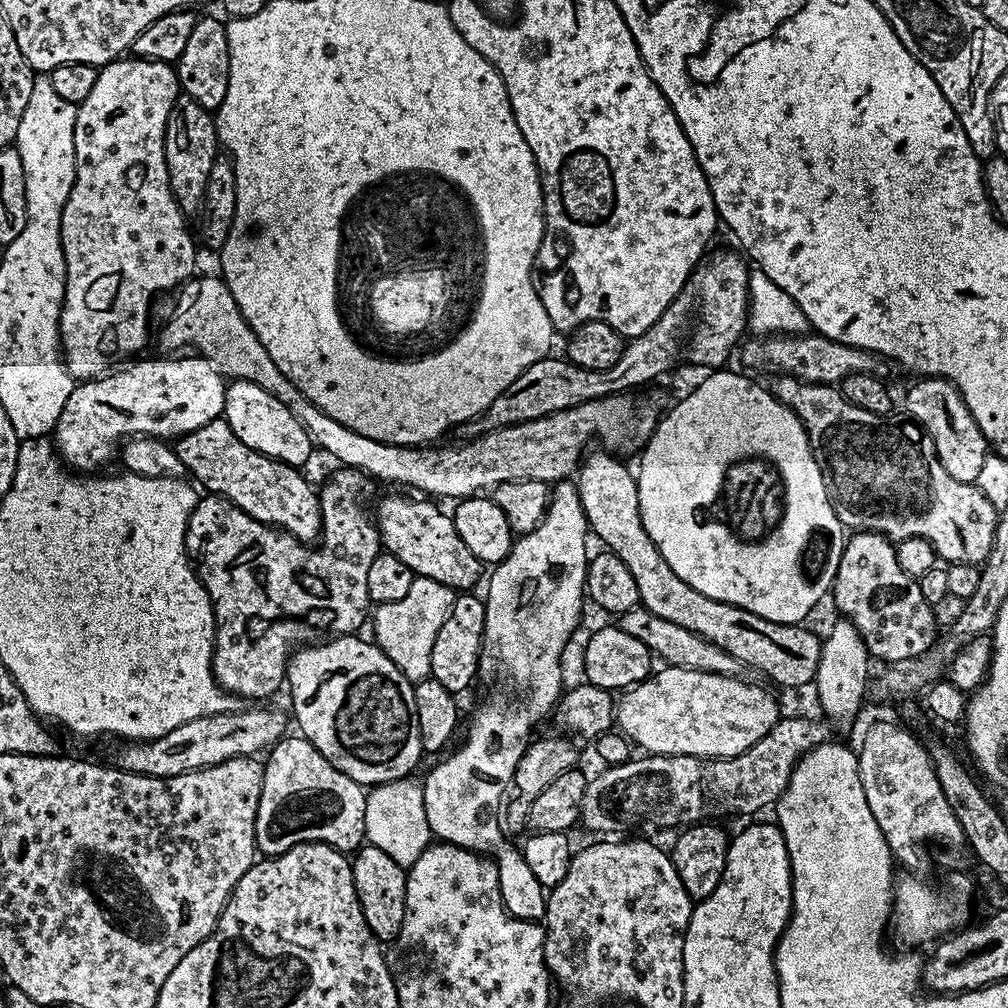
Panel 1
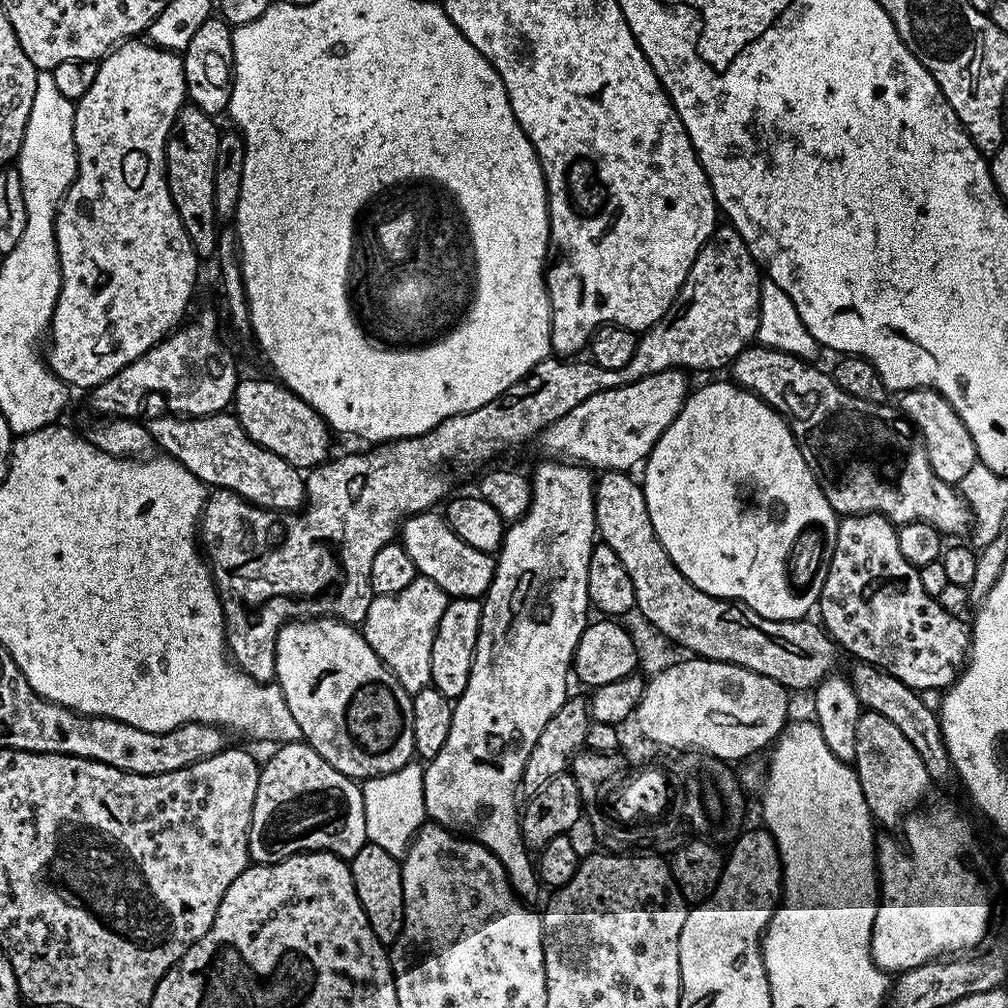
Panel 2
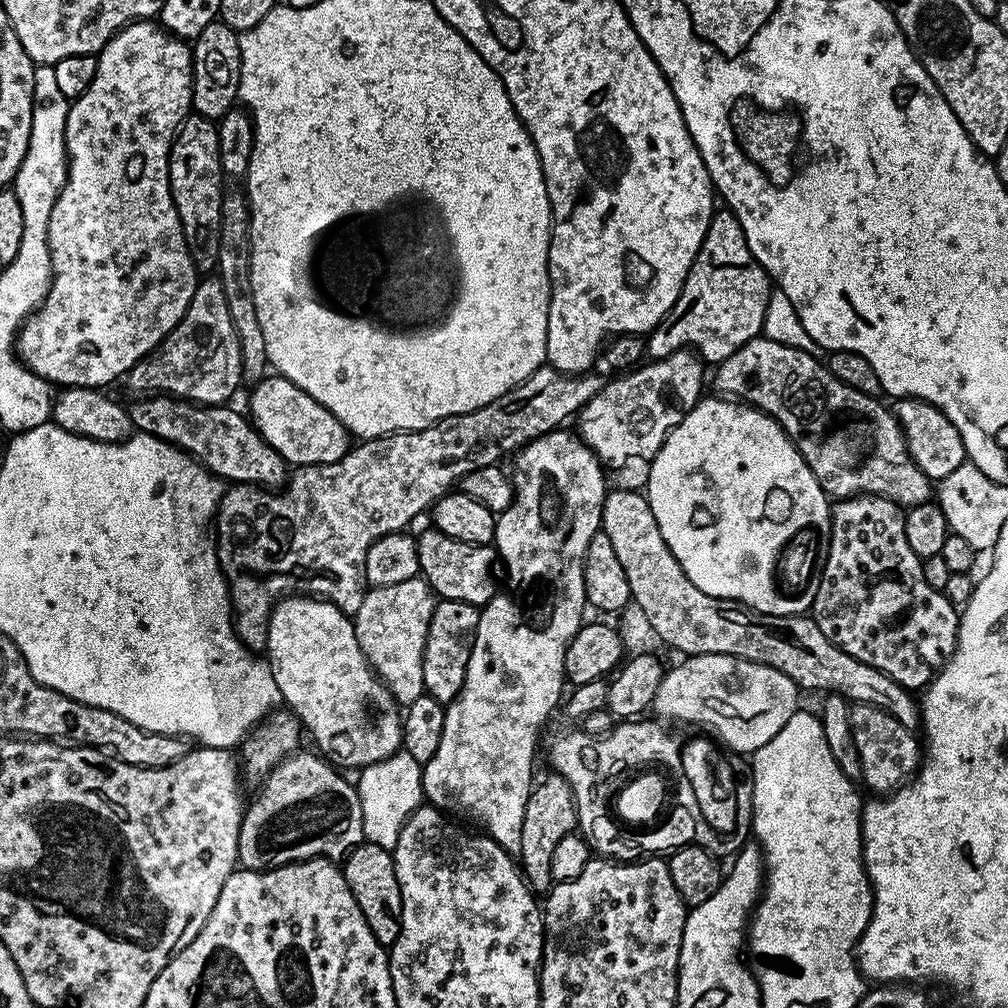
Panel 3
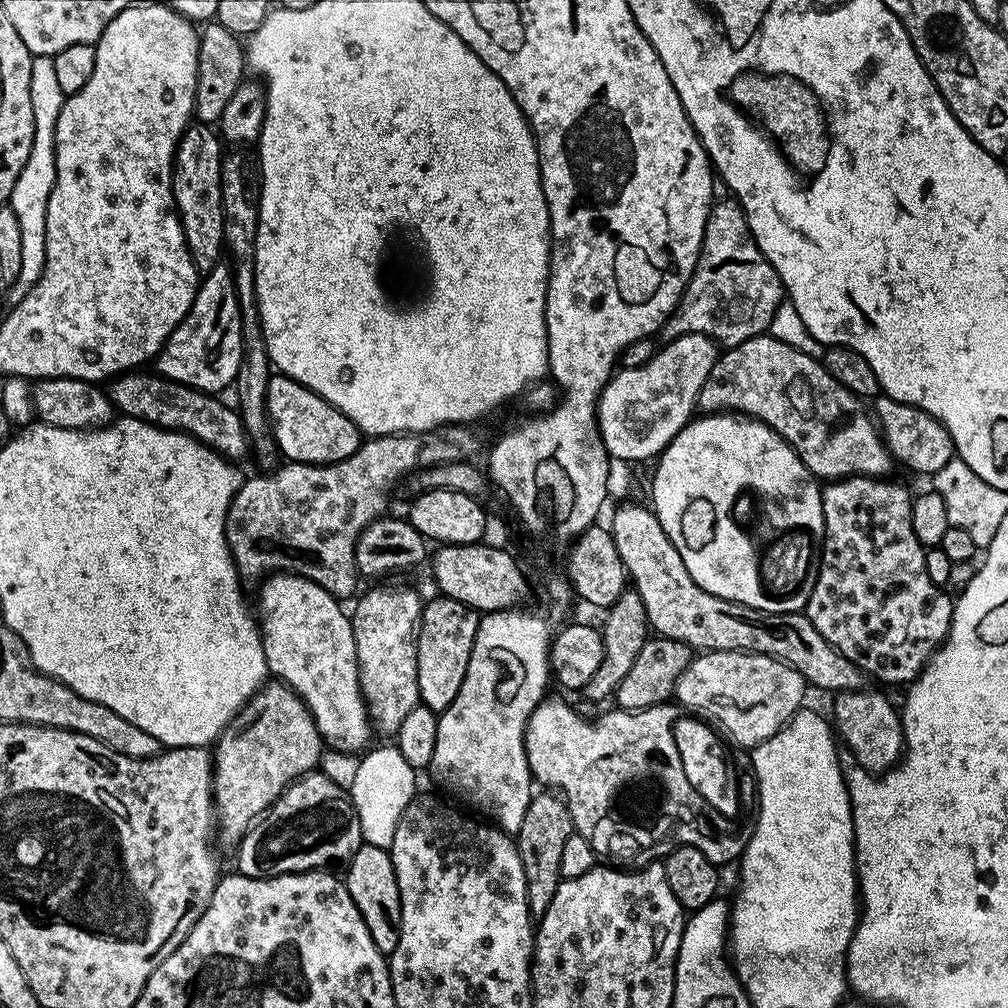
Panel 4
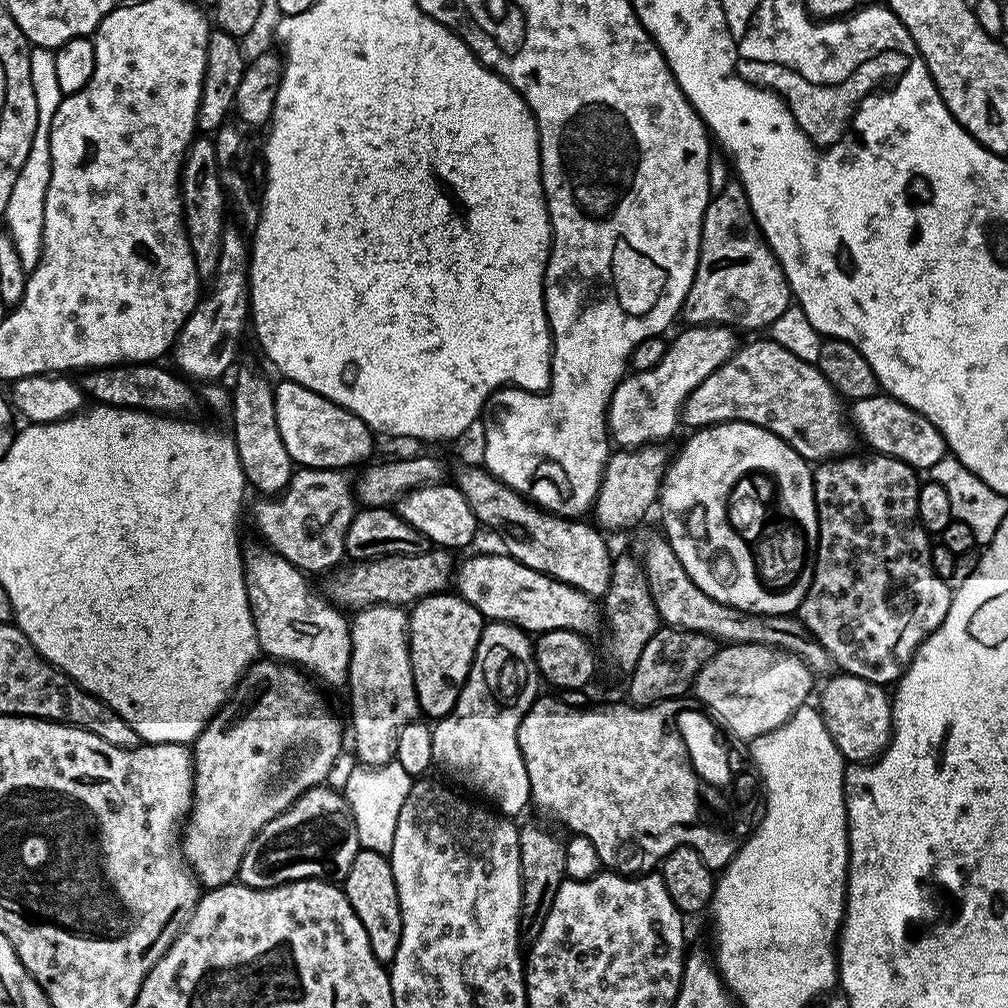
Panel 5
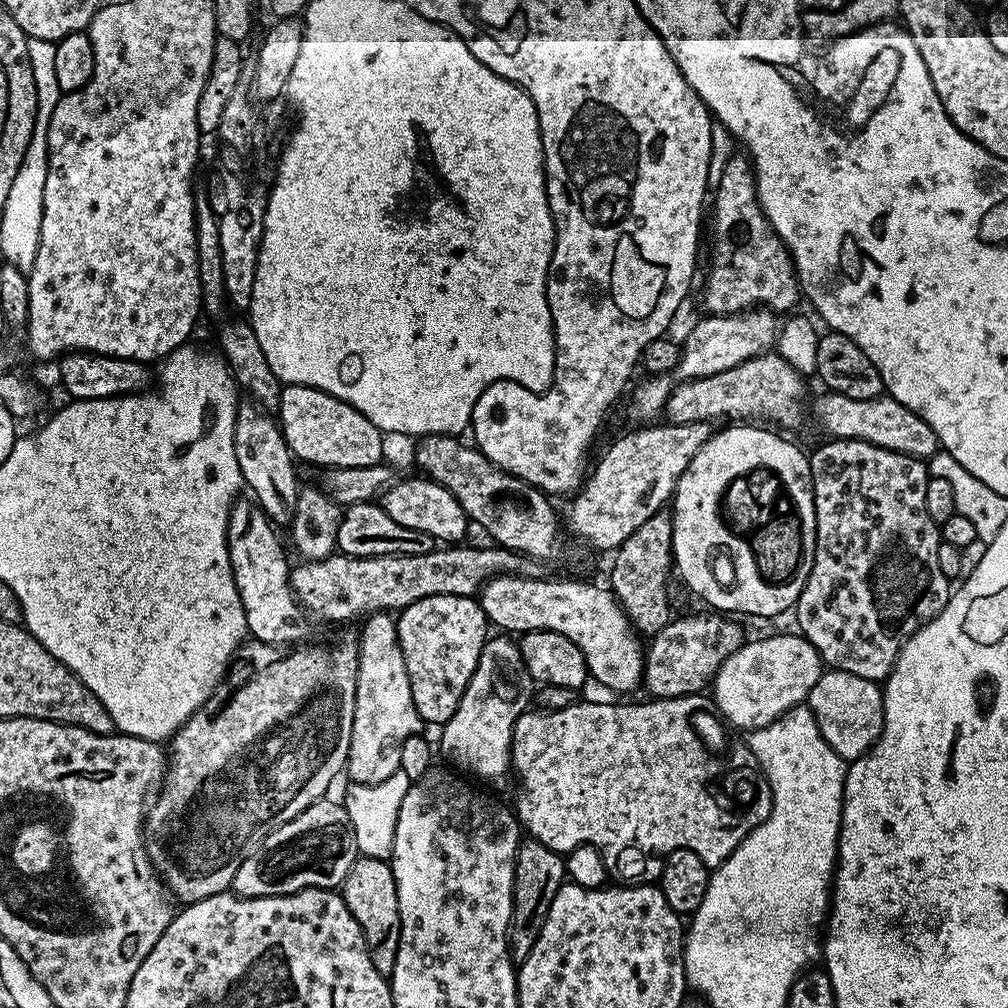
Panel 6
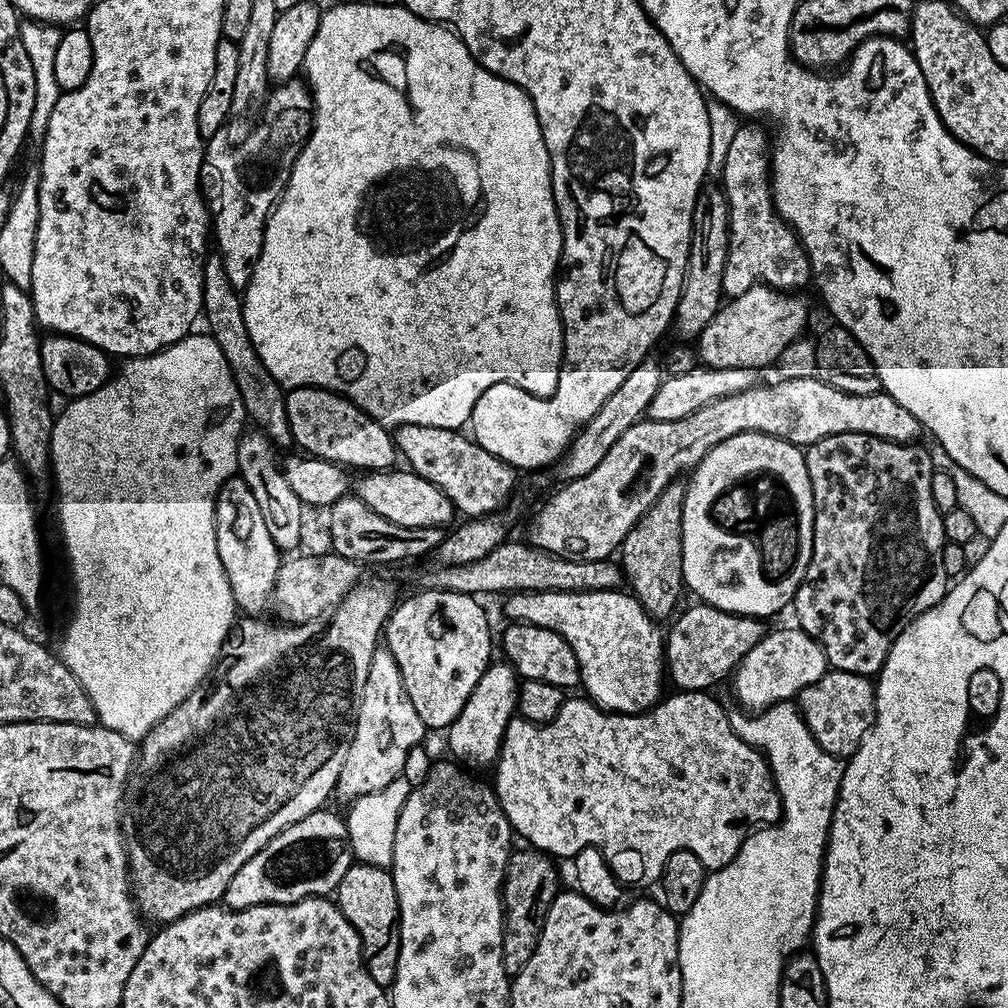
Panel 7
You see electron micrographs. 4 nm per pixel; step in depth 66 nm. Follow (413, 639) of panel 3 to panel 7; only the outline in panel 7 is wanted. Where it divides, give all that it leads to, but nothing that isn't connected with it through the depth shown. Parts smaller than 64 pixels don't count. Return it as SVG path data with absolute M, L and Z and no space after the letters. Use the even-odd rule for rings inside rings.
M387 646L377 647L376 653L370 658L370 674L366 674L366 686L362 686L360 702L356 706L356 729L350 750L346 750L346 762L342 762L342 774L338 774L335 795L341 796L345 802L351 802L362 794L374 794L374 790L382 790L382 786L390 786L390 782L401 779L406 766L406 754L425 743L424 735L424 723L422 718L418 718L418 710L414 710L414 702L410 702L406 694L406 686L402 682L398 662L394 662L394 654L390 654Z

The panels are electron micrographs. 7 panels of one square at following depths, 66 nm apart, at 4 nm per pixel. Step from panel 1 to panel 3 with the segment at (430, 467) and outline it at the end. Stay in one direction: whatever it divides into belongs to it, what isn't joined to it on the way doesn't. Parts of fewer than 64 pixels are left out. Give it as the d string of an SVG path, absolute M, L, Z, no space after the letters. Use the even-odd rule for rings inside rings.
M685 350L670 354L661 360L641 363L617 375L615 377L617 380L609 379L604 388L598 390L598 394L594 394L594 398L590 398L590 402L586 402L586 406L578 413L580 439L599 458L601 465L609 469L610 467L620 468L623 464L630 463L631 460L651 461L657 450L664 445L664 439L668 437L672 428L678 426L678 422L682 422L684 415L702 399L700 379L703 378L704 371L706 371L705 365L695 351Z

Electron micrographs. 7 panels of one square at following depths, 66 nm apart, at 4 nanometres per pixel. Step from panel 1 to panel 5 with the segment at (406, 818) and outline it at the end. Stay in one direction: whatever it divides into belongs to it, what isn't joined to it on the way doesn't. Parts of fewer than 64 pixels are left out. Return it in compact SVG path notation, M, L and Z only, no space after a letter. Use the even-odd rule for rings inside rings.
M398 763L379 766L356 766L344 780L342 795L354 814L354 826L358 830L361 848L375 852L391 853L394 846L394 830L398 830L398 814L402 814L402 802L410 794L414 777L406 774Z

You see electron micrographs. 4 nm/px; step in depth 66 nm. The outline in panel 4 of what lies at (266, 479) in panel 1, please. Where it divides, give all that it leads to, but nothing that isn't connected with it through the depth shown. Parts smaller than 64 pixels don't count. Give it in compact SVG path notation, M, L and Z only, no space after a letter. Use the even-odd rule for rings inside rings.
M129 370L107 385L108 397L117 413L133 416L159 428L168 428L171 432L184 432L200 441L204 448L213 448L218 455L227 456L233 462L240 462L244 455L249 455L248 435L239 411L231 403L223 404L221 397L211 392L199 392L162 375L151 375L147 376L144 370Z

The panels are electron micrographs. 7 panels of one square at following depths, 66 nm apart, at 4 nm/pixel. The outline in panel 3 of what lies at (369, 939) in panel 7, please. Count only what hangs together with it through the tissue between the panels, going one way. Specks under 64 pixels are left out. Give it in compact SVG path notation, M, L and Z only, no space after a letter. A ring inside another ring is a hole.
M359 844L352 849L343 861L344 877L358 902L358 910L366 918L374 938L385 946L391 946L400 933L400 919L402 918L402 894L396 877L396 867L392 861L389 849L369 844Z

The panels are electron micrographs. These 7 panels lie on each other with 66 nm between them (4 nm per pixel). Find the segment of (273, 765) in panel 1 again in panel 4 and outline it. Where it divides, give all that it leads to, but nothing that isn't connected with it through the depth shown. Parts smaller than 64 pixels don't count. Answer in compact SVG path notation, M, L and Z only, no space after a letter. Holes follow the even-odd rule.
M313 770L307 776L292 781L280 797L269 806L267 812L244 833L238 845L240 853L236 856L239 875L250 878L270 878L287 872L310 872L332 866L335 860L347 861L357 852L362 843L360 823L351 795L344 792L320 770Z

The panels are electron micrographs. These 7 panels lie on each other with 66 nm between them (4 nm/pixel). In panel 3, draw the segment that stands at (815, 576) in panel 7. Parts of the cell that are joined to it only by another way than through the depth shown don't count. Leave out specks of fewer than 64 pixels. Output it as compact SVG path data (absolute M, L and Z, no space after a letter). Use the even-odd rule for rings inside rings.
M845 496L831 505L828 557L820 571L820 582L811 593L810 615L818 630L822 630L838 650L846 650L850 658L858 658L858 662L882 670L882 674L894 678L903 688L923 690L956 653L960 612L941 589L926 582L924 562L910 550L906 539L904 513L901 505L881 496Z

